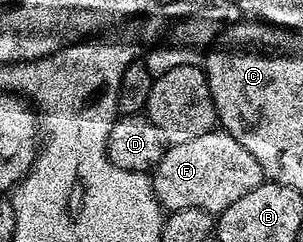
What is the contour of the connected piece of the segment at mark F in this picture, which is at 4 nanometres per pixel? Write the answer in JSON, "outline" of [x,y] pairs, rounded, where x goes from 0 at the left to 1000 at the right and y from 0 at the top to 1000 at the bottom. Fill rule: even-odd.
{"outline":[[[696,537],[686,554],[660,554],[660,570],[558,599],[548,632],[528,653],[518,694],[505,698],[502,740],[508,810],[551,880],[657,860],[716,884],[766,851],[766,835],[805,818],[818,785],[845,785],[845,769],[871,756],[858,669],[845,669],[845,653],[832,653],[832,636],[818,636],[818,620],[805,620],[805,603],[792,603],[792,587],[766,570],[766,554],[729,537]]]}

